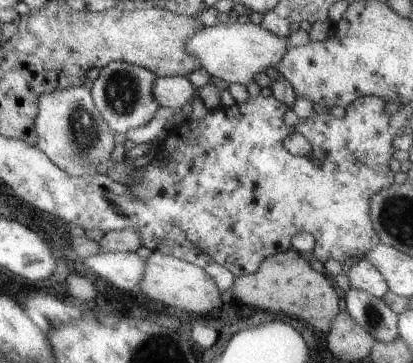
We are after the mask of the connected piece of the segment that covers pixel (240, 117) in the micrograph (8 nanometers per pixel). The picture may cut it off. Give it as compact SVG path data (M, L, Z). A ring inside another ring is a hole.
M258 95L250 98L247 103L237 103L232 107L220 105L209 110L205 118L199 122L192 122L191 118L186 118L182 124L175 126L175 128L170 128L169 130L173 130L173 132L169 132L165 139L159 143L159 146L153 149L153 162L143 168L137 168L139 177L141 172L140 182L128 186L128 189L142 202L145 201L149 207L155 206L159 212L163 210L165 216L167 216L167 222L176 224L182 231L185 231L191 243L196 244L203 252L206 252L210 259L213 259L221 266L225 266L235 277L256 273L265 258L294 250L291 245L291 238L301 231L309 232L315 238L315 246L309 258L316 258L323 263L329 258L333 258L333 260L340 262L342 266L353 256L365 259L366 253L379 243L383 243L371 220L370 202L372 196L375 196L382 188L388 187L394 182L394 173L389 167L389 162L391 162L393 154L395 154L393 139L396 134L389 127L391 117L385 112L385 103L386 100L378 96L360 97L347 107L346 114L342 119L334 117L331 113L328 115L314 114L308 119L299 118L298 123L292 127L283 123L283 115L289 110L289 107L273 96L263 97ZM293 132L299 132L310 142L312 151L309 154L305 156L291 155L285 149L283 140L289 134L293 134Z

